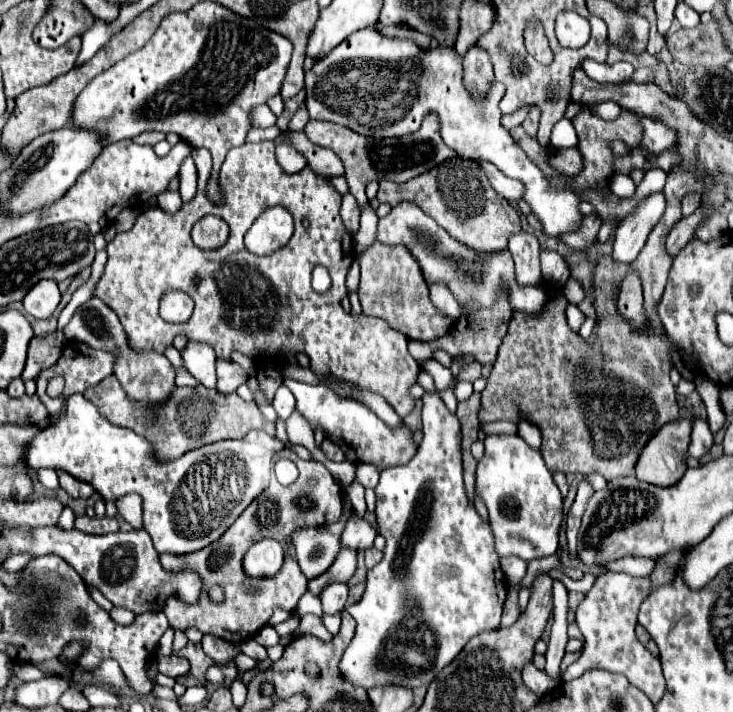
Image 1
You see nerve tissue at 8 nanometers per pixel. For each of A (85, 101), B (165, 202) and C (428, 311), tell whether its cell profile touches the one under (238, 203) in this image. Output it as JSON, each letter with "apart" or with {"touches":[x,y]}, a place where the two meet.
{"A":{"touches":[210,162]},"B":{"touches":[167,212]},"C":{"touches":[388,323]}}

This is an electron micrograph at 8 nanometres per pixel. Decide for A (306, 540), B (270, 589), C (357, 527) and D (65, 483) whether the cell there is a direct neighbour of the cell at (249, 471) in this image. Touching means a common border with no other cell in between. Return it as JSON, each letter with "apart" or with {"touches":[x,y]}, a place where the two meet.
{"A":"apart","B":{"touches":[225,530]},"C":"apart","D":{"touches":[77,478]}}

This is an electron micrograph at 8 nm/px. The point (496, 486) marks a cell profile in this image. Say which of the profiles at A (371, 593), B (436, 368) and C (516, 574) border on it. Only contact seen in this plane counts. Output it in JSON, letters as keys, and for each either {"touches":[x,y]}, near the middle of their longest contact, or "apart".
{"A":{"touches":[493,540]},"B":"apart","C":{"touches":[514,556]}}

